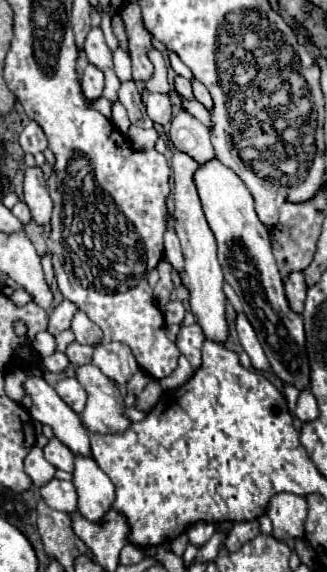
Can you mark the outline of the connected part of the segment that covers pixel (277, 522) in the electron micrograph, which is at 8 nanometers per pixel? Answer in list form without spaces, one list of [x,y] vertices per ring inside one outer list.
[[[279,492],[269,500],[267,516],[273,522],[273,538],[289,540],[303,536],[303,524],[307,516],[307,502],[303,496]]]

